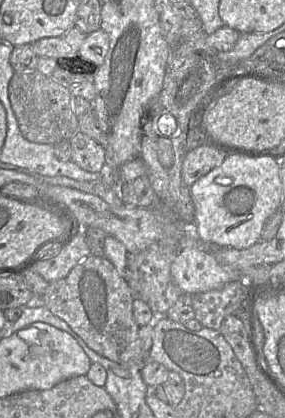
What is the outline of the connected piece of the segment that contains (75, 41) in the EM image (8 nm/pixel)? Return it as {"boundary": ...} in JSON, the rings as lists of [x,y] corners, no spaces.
{"boundary":[[[77,26],[56,37],[41,38],[31,44],[38,57],[60,59],[61,62],[73,63],[79,54],[79,48],[86,38]]]}

